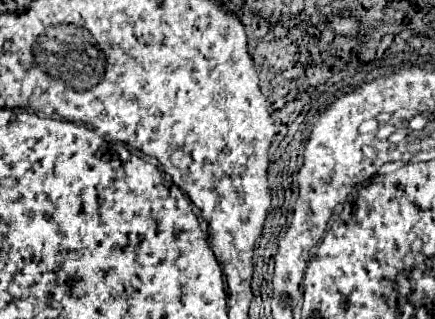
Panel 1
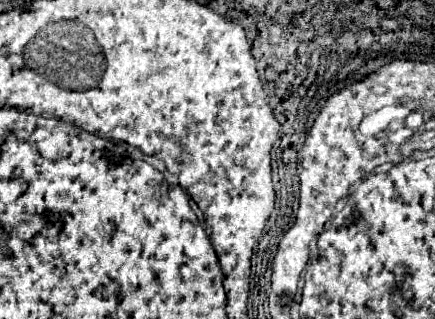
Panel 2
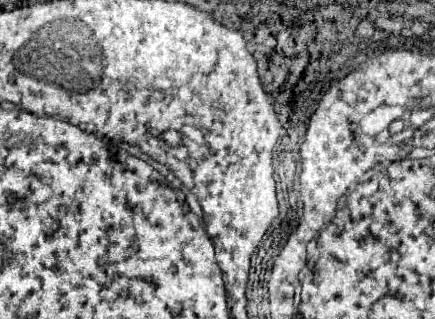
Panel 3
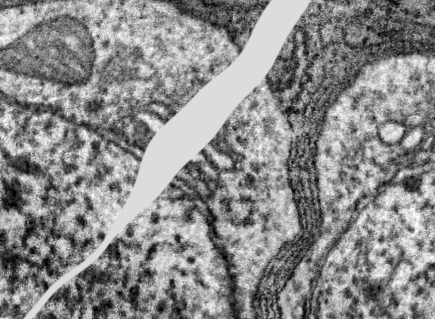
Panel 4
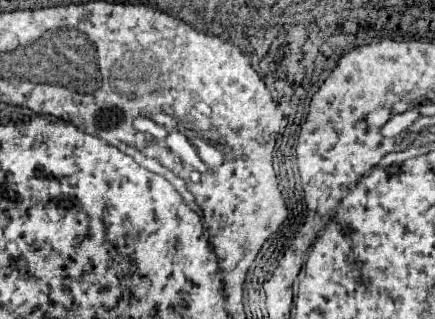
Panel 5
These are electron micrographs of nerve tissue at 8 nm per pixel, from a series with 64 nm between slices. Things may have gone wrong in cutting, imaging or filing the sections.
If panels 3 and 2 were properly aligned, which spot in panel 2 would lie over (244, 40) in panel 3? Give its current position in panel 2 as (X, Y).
(244, 40)

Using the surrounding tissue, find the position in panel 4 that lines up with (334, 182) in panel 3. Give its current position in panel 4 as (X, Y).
(351, 195)

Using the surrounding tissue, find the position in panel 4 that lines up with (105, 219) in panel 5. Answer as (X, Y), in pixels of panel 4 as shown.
(101, 216)

